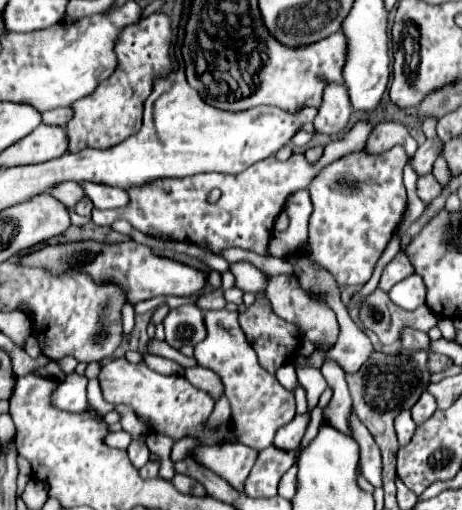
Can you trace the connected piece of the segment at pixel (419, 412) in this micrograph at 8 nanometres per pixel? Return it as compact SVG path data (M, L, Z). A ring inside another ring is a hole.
M424 392L420 400L412 406L412 418L416 424L422 424L434 414L434 410L436 410L436 398L430 392Z

